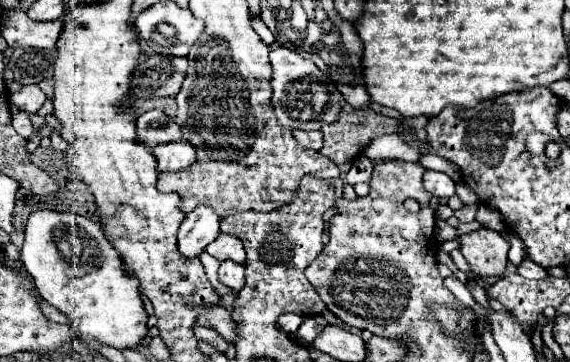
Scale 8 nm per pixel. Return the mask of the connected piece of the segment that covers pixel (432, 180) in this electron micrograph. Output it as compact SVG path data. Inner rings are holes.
M425 171L423 173L423 185L431 195L435 195L439 199L449 199L455 195L453 179L447 177L445 173L439 173L439 171Z

